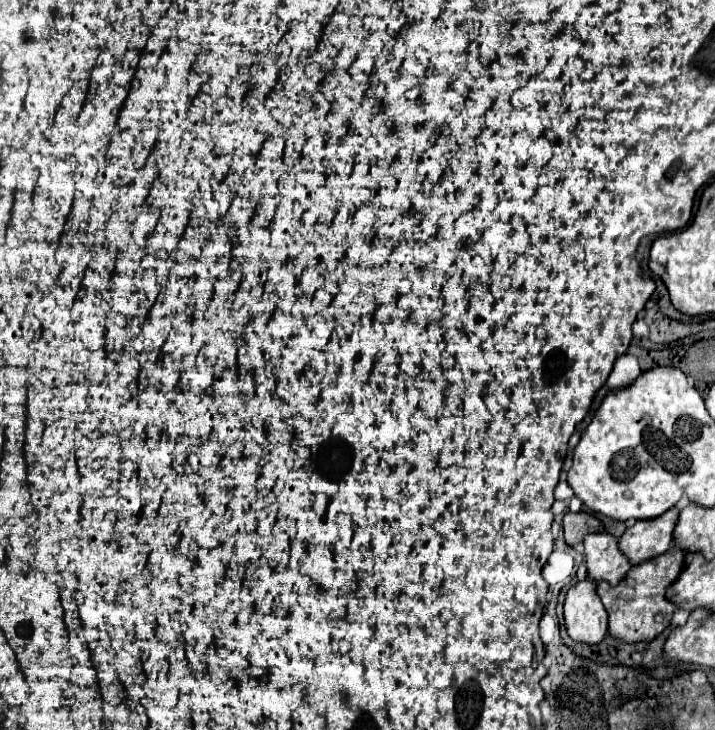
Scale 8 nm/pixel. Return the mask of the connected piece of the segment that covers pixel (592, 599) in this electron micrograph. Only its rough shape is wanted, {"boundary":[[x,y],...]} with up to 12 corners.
{"boundary":[[587,578],[565,600],[571,640],[595,646],[607,612]]}

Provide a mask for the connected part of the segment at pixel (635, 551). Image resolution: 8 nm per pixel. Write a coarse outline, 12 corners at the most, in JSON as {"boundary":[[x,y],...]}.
{"boundary":[[679,510],[639,520],[619,538],[631,564],[673,546]]}

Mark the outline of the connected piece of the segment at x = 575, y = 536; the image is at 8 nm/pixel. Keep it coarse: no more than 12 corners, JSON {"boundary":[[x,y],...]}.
{"boundary":[[567,512],[563,518],[565,542],[579,544],[603,524],[591,512]]}

